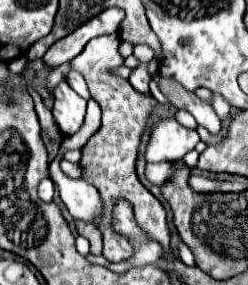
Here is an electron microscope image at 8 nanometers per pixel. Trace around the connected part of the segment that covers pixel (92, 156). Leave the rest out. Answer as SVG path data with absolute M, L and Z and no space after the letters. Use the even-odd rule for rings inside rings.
M119 34L99 36L99 38L91 40L85 46L85 50L73 60L73 70L83 74L85 82L89 86L91 98L95 98L103 110L101 128L83 146L83 158L81 158L83 174L81 174L81 178L87 180L89 184L93 184L103 198L103 230L101 230L101 234L103 234L103 256L109 262L121 262L121 260L127 260L133 256L131 242L125 236L117 236L117 232L113 230L111 212L113 212L115 202L119 202L119 200L127 200L133 206L133 216L135 216L137 226L145 234L153 234L153 240L163 246L164 258L172 262L177 255L176 253L173 254L173 250L169 246L169 228L167 228L165 208L137 180L137 174L135 174L135 160L137 160L137 148L139 148L141 132L145 128L147 118L151 116L151 112L155 108L155 100L151 96L143 96L139 92L135 92L133 86L129 84L129 80L123 80L123 78L111 74L111 68L123 64L123 58L119 56L117 46L119 46Z

